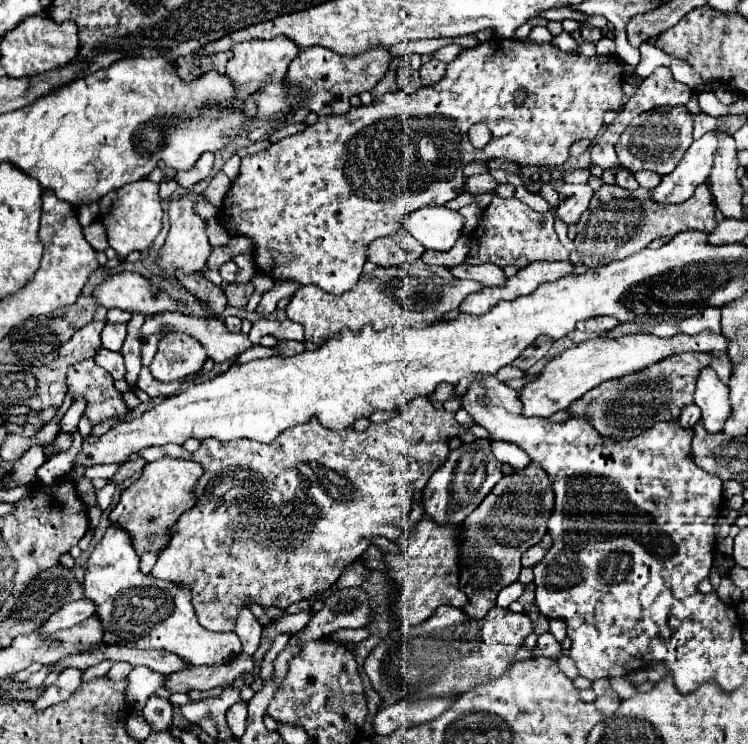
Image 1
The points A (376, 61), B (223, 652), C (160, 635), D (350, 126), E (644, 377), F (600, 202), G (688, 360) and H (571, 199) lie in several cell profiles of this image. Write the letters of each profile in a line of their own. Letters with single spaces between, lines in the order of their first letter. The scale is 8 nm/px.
A
B C
D
E G
F
H

